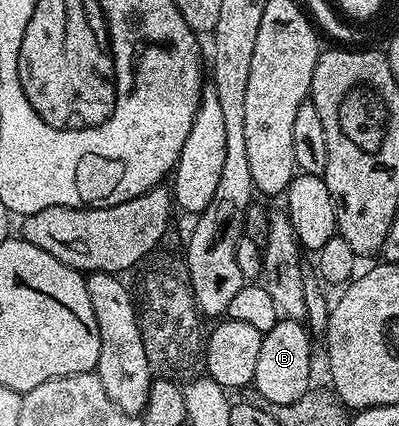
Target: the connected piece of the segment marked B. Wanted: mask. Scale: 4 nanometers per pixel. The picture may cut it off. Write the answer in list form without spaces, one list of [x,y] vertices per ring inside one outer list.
[[[277,319],[276,325],[262,335],[262,351],[258,353],[258,366],[254,369],[252,384],[268,404],[289,404],[310,391],[312,380],[312,340],[301,321]]]

